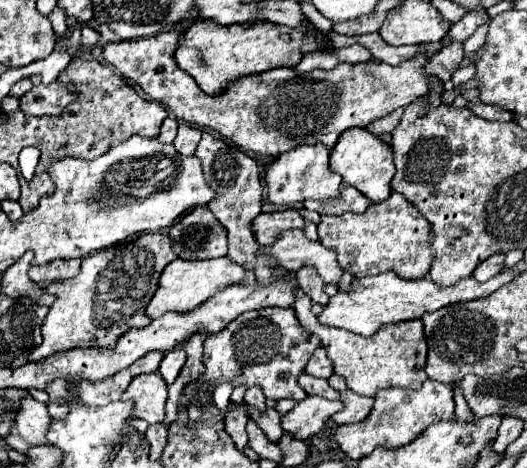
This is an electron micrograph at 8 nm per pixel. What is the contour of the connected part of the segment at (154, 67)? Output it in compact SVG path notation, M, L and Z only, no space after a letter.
M169 30L169 32L161 32L157 36L151 36L151 38L127 40L121 44L105 44L103 58L107 64L111 64L115 70L119 70L117 74L121 78L131 80L133 84L141 86L141 90L151 100L157 100L163 106L167 106L177 116L177 120L195 124L199 128L211 128L211 130L219 132L223 138L227 138L229 142L241 146L243 150L263 154L263 156L277 158L279 154L283 154L291 148L297 148L301 144L317 144L317 142L325 144L327 148L333 148L345 130L355 128L355 126L365 128L373 120L379 120L379 118L391 114L395 108L407 106L413 100L417 100L419 96L425 96L425 92L429 90L431 76L427 76L423 72L429 58L419 54L417 58L405 60L399 66L389 66L383 62L381 64L365 62L365 64L355 64L355 66L339 64L335 70L329 70L329 72L313 70L309 74L297 74L293 68L275 68L275 70L267 70L261 74L243 76L243 78L231 82L221 94L209 96L175 62L175 50L179 46L181 34L183 34L181 30Z

